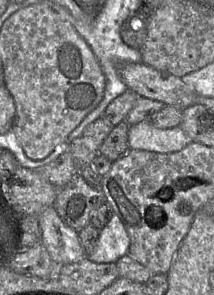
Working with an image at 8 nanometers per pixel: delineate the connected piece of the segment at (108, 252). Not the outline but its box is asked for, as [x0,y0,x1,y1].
[87,214,130,263]

